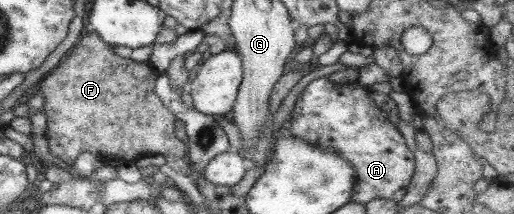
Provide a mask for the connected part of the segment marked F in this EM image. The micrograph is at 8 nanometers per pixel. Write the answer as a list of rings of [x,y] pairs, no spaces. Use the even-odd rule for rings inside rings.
[[[95,32],[85,33],[77,44],[68,49],[61,62],[50,70],[36,85],[43,96],[43,113],[46,117],[46,132],[49,153],[71,166],[76,157],[83,152],[102,159],[109,159],[117,166],[132,163],[144,156],[186,156],[186,147],[174,135],[175,117],[162,106],[154,93],[153,79],[159,76],[147,63],[137,63],[132,59],[123,59],[113,53],[112,46],[101,41]]]

